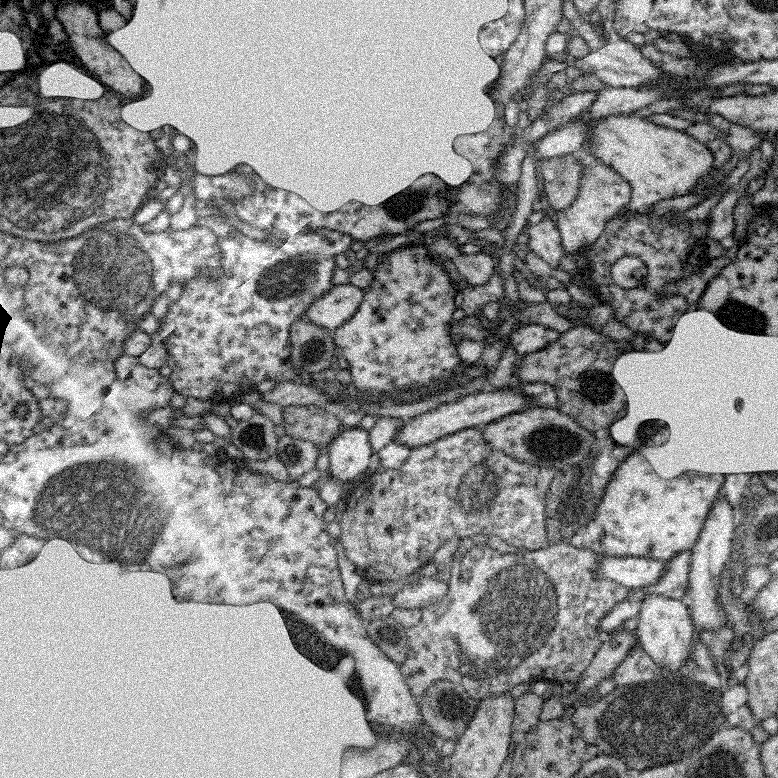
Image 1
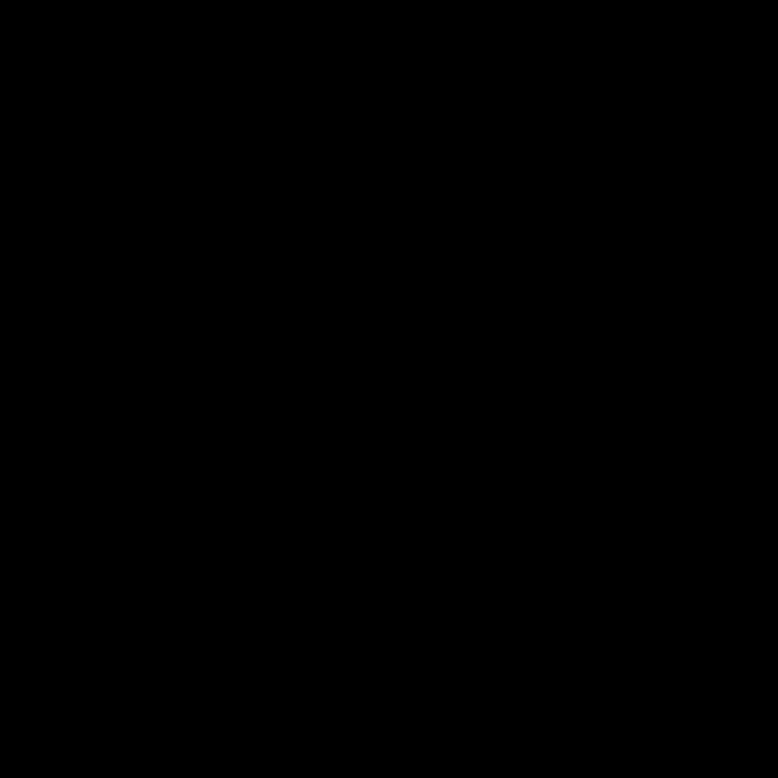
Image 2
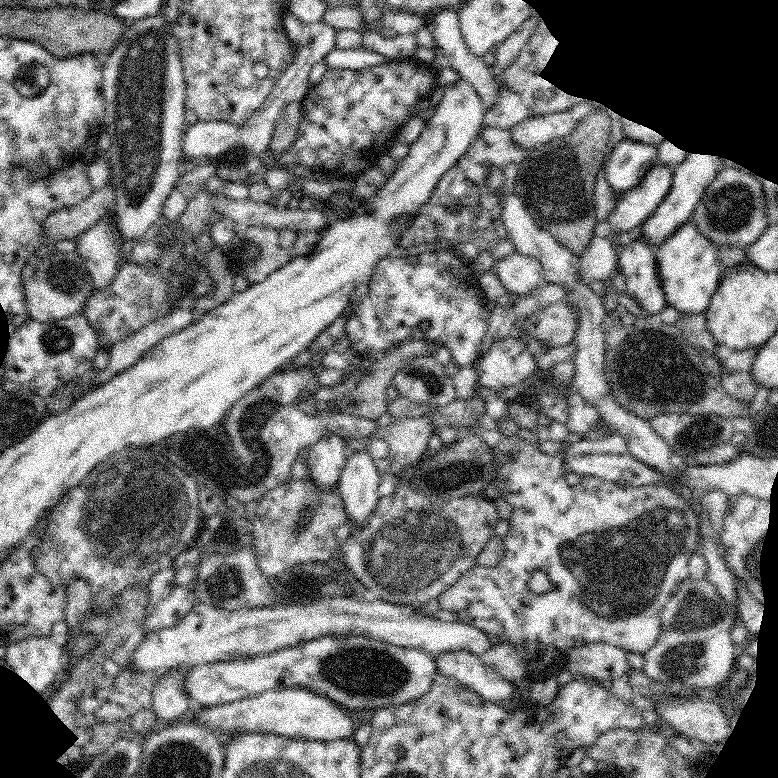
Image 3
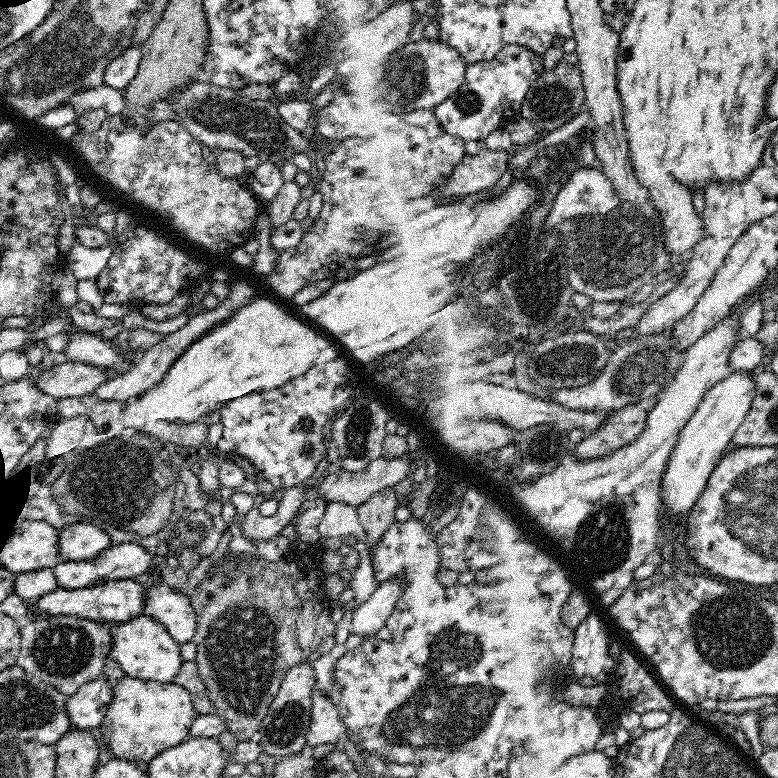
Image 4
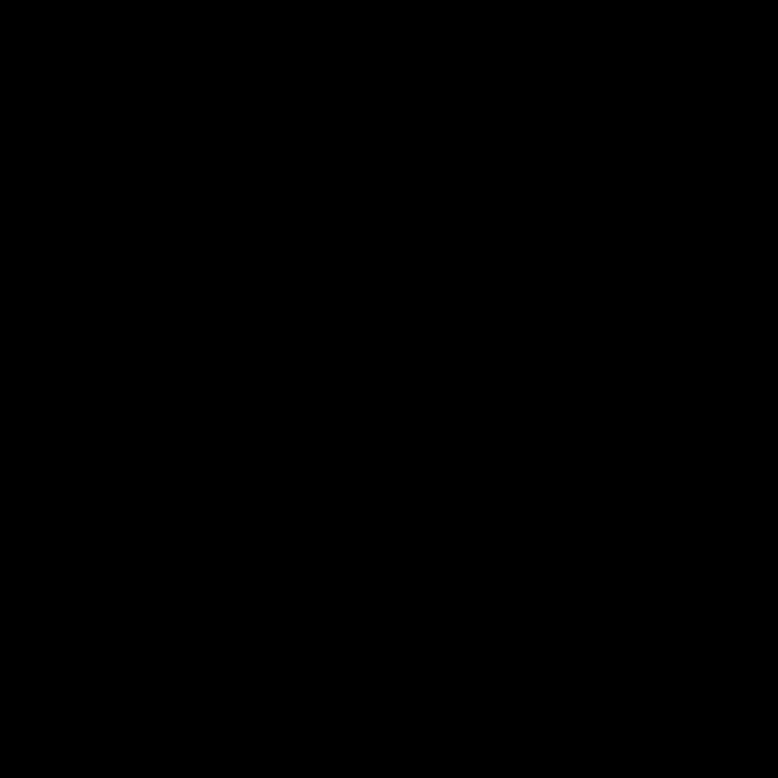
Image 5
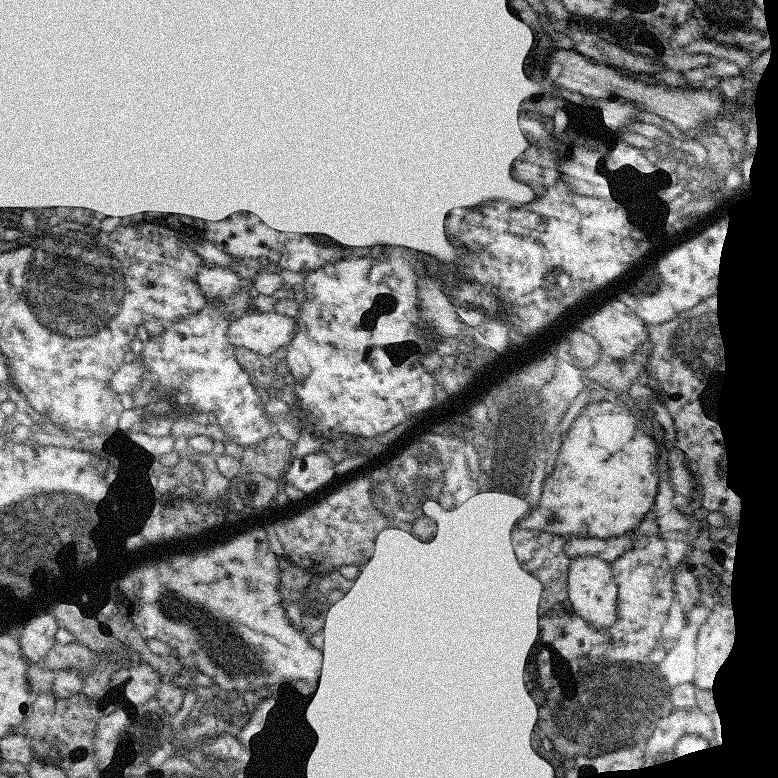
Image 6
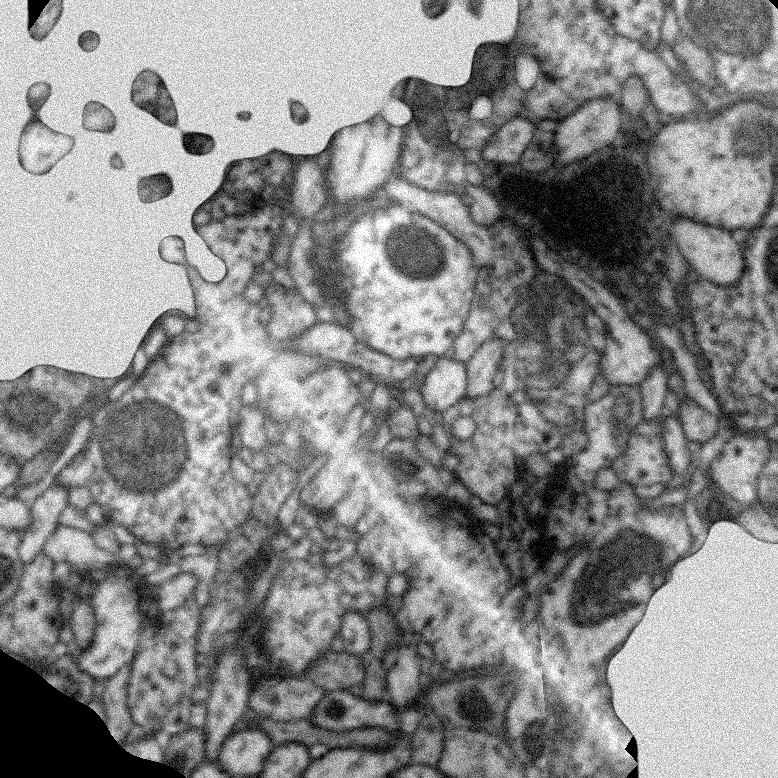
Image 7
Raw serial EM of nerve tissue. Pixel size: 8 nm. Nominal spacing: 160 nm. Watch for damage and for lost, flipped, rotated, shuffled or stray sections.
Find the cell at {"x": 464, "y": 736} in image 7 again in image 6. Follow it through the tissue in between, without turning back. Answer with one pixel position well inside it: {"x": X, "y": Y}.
{"x": 60, "y": 731}

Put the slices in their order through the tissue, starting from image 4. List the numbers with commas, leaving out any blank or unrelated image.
4, 3, 7, 6, 1

